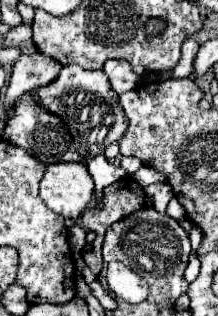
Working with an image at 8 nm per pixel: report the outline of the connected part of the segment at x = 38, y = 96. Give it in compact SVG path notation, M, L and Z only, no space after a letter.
M76 64L62 66L56 80L46 86L34 88L30 92L32 102L36 102L46 112L58 116L68 126L68 132L76 144L76 150L84 156L84 162L95 184L96 205L101 207L103 188L127 176L122 167L117 167L108 162L102 153L102 144L108 146L124 136L128 128L128 118L120 108L118 94L110 88L110 82L102 70L82 70Z

